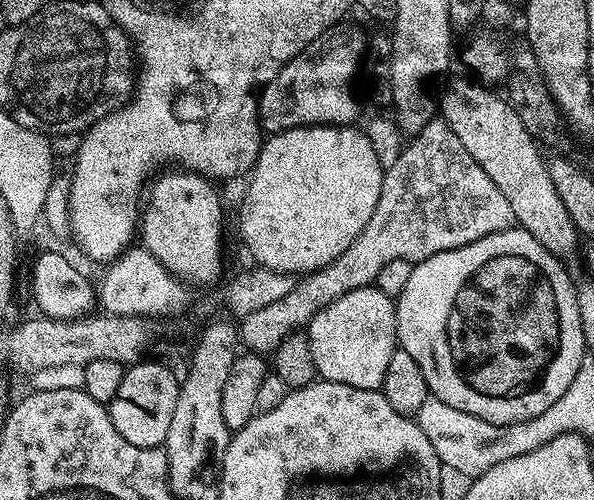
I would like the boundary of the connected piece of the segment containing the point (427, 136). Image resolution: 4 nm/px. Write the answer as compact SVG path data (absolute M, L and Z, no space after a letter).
M434 120L423 128L423 132L412 135L405 143L399 160L387 168L383 176L383 184L379 192L379 204L375 204L375 212L371 212L371 220L355 236L355 244L343 252L343 256L335 256L331 264L321 270L300 277L287 292L275 303L263 308L260 312L251 312L251 316L240 319L239 342L246 351L262 356L272 355L277 345L287 336L304 331L312 318L327 304L335 304L339 296L347 296L347 292L355 292L364 286L376 283L379 271L391 260L407 260L414 264L425 258L435 256L439 252L447 252L451 248L459 248L463 244L471 244L483 236L491 236L495 232L514 229L515 221L507 196L499 192L495 180L475 164L471 152L459 144L459 136L451 132L444 120Z

